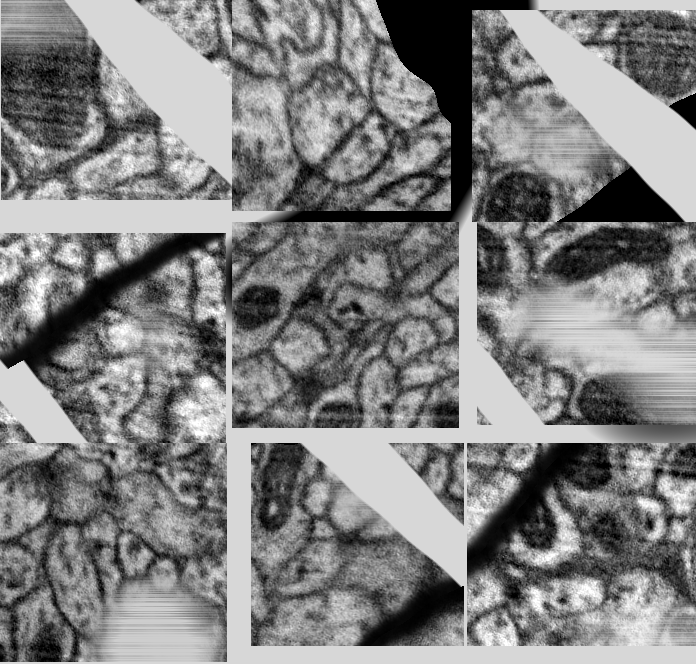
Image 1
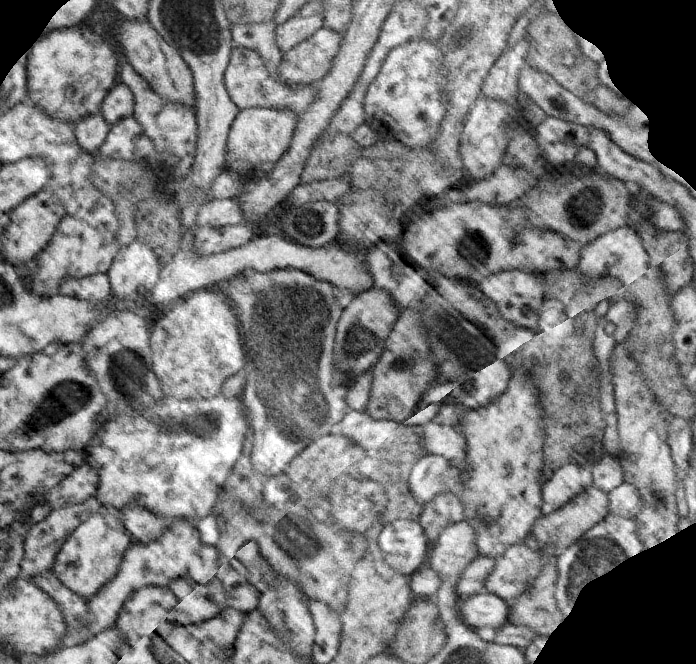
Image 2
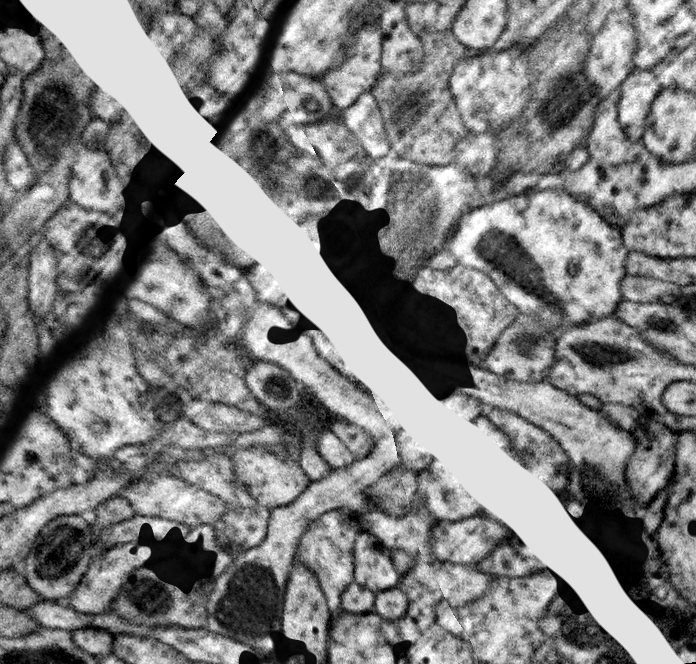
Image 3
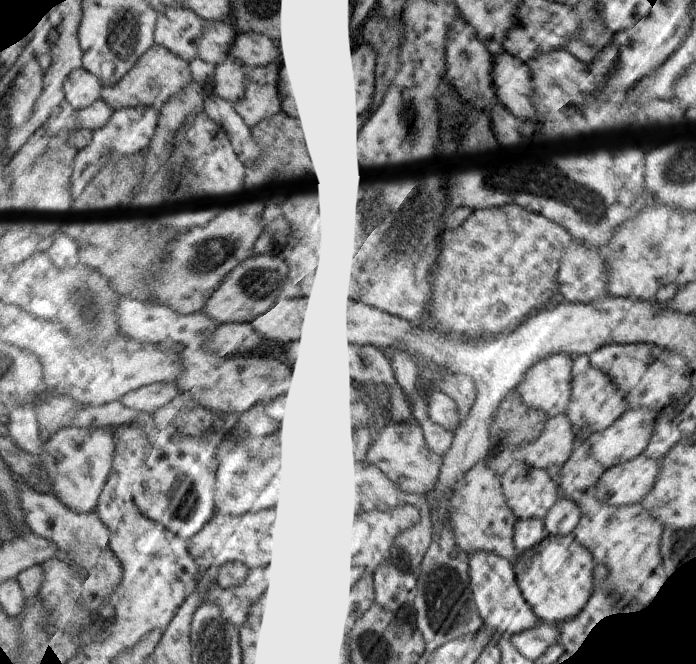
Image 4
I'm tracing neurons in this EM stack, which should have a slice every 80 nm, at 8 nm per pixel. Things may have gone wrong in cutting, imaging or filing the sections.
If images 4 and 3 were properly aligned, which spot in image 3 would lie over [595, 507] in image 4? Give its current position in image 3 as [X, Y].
[423, 620]

